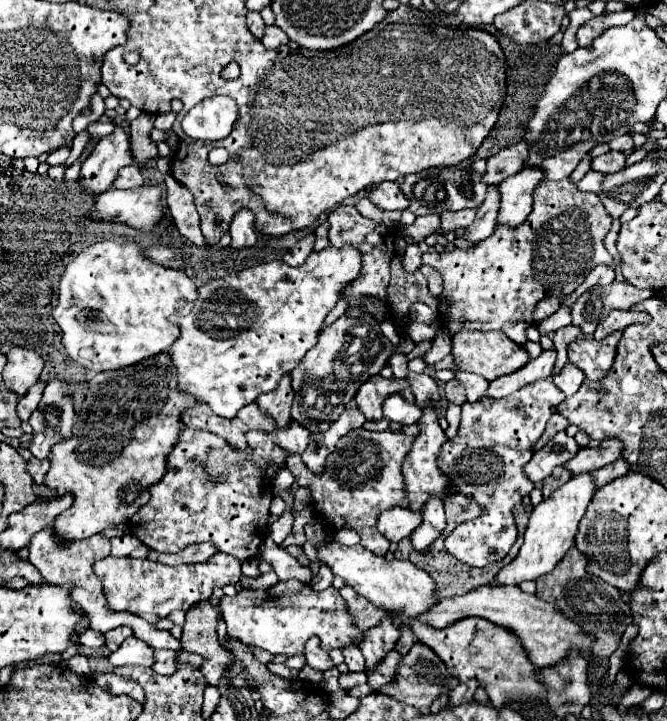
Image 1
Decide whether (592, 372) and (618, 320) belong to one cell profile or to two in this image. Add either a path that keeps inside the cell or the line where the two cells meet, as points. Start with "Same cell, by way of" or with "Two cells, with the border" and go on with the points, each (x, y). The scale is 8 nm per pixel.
Two cells, with the border (592, 336), (596, 341), (601, 341), (602, 339), (604, 339), (604, 337), (607, 337), (609, 334), (614, 333), (614, 331), (623, 332)

